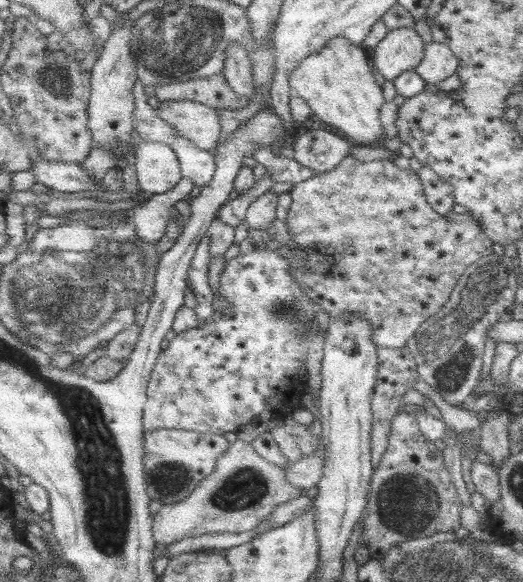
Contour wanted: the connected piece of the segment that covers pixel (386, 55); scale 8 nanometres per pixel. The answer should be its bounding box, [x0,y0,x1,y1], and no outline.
[369,28,423,81]

